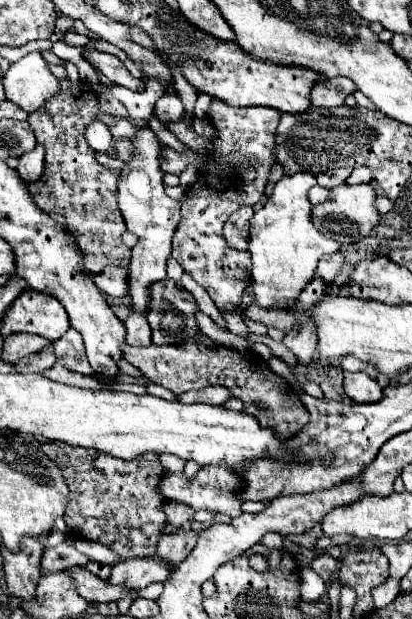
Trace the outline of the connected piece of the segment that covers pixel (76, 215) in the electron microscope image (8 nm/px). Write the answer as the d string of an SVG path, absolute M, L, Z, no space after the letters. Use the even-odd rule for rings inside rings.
M68 78L60 82L64 90L50 98L42 108L32 112L28 118L36 142L46 148L42 178L30 184L30 194L40 210L62 214L66 218L66 224L82 250L88 272L98 274L104 266L110 264L128 266L130 248L122 242L126 224L116 202L118 170L102 168L94 158L94 150L84 140L86 124L94 122L94 114L102 112L102 108L94 94L90 90L84 90L80 82L72 84ZM84 94L86 100L82 100Z

